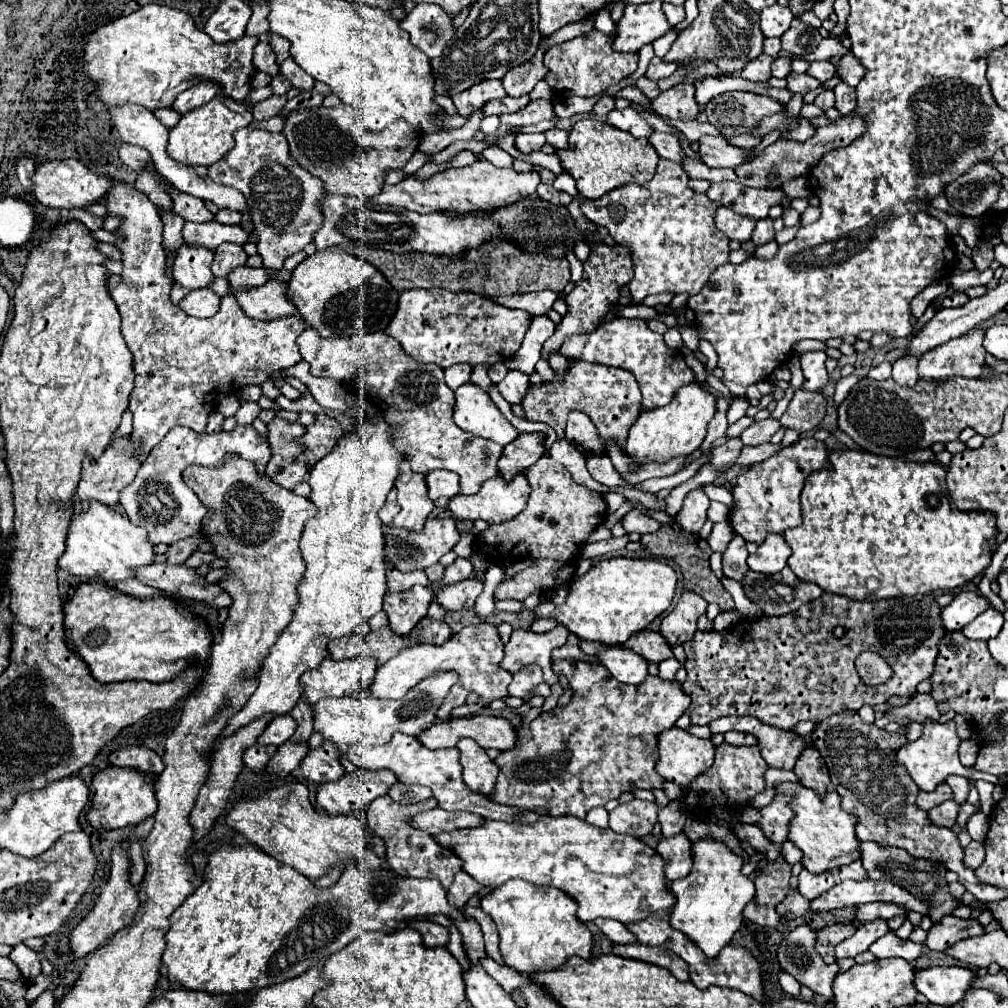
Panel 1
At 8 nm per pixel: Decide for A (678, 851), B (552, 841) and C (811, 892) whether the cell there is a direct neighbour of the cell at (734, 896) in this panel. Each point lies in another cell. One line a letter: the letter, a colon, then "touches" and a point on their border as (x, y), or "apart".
A: touches (691, 865)
B: touches (673, 894)
C: apart

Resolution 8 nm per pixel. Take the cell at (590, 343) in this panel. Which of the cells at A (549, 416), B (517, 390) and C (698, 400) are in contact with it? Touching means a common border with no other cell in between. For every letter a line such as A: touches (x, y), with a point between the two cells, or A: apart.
A: touches (619, 368)
B: apart
C: touches (669, 401)

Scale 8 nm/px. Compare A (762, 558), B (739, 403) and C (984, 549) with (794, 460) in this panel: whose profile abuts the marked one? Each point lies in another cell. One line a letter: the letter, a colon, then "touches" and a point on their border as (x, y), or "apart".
A: touches (768, 534)
B: apart
C: touches (801, 491)

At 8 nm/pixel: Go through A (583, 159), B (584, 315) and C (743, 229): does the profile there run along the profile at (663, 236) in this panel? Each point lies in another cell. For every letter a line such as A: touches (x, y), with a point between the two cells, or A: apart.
A: touches (623, 185)
B: touches (632, 260)
C: touches (716, 226)

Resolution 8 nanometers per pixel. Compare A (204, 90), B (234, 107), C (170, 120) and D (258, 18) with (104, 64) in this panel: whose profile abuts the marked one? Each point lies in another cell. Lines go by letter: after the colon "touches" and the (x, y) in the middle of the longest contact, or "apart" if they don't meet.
A: touches (197, 85)
B: touches (232, 98)
C: touches (161, 107)
D: touches (250, 36)

